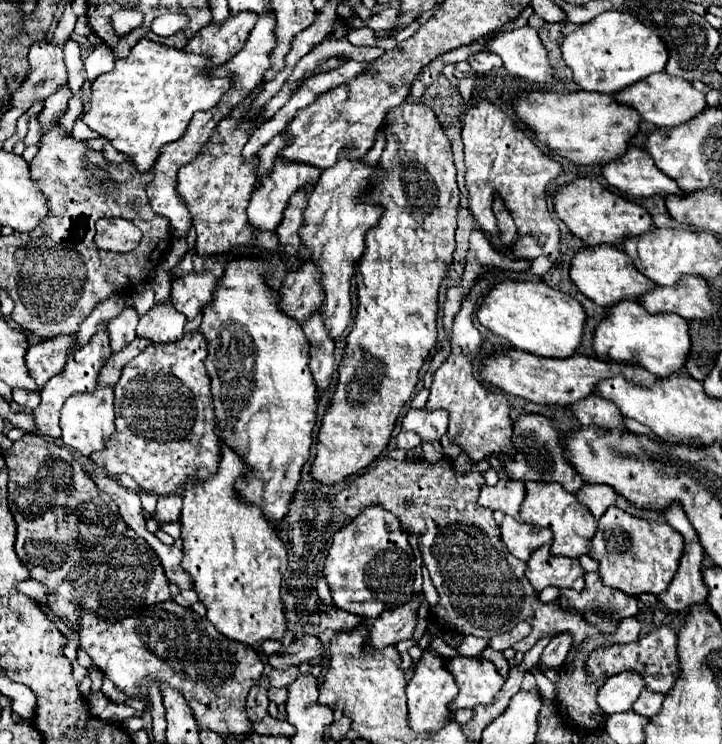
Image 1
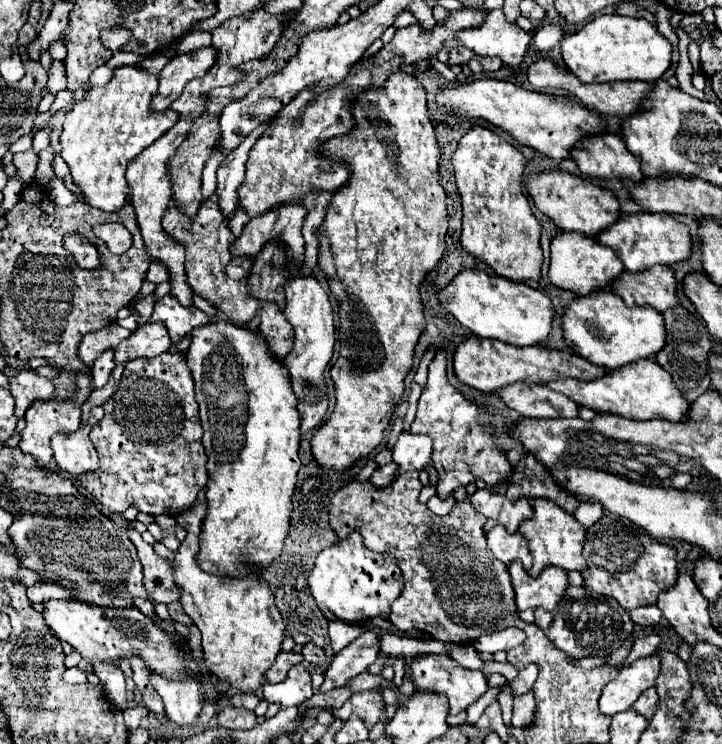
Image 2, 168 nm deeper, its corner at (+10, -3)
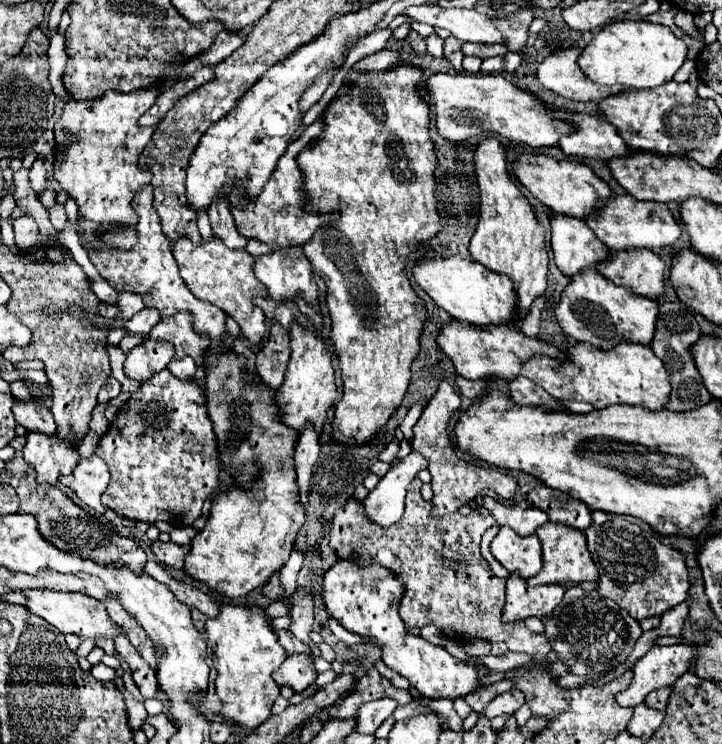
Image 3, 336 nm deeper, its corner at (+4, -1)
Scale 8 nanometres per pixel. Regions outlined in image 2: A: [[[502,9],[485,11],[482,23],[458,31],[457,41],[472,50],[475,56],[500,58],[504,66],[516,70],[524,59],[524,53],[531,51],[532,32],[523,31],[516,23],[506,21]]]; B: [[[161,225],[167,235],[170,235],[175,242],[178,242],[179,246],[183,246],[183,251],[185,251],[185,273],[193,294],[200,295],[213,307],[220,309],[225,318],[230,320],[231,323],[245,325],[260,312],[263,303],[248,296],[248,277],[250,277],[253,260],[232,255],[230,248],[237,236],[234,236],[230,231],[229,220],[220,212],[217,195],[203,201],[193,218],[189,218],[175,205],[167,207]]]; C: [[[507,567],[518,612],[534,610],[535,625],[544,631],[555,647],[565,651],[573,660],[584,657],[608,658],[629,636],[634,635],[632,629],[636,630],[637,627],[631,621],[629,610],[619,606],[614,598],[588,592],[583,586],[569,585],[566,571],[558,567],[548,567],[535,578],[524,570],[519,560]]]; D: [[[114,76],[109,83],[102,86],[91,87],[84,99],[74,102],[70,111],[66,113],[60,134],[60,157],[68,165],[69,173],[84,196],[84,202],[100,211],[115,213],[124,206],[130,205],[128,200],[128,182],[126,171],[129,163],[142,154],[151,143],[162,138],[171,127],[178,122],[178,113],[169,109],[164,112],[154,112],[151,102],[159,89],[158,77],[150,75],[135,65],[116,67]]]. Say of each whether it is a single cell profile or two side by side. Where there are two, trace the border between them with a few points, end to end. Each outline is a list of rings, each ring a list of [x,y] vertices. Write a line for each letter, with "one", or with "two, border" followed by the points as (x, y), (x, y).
A: one
B: one
C: two, border (569, 586), (565, 589), (564, 594), (553, 609), (545, 610), (537, 607), (534, 610)
D: one

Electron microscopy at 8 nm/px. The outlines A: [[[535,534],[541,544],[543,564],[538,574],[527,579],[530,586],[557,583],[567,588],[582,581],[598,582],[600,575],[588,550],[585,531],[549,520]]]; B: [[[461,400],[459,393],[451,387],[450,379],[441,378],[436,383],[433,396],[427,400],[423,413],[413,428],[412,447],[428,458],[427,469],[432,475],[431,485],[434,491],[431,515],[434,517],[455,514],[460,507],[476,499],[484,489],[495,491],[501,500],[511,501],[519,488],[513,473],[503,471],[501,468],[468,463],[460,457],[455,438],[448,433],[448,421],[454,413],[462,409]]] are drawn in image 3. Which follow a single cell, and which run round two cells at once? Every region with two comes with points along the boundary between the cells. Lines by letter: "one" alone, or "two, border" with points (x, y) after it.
A: one
B: one

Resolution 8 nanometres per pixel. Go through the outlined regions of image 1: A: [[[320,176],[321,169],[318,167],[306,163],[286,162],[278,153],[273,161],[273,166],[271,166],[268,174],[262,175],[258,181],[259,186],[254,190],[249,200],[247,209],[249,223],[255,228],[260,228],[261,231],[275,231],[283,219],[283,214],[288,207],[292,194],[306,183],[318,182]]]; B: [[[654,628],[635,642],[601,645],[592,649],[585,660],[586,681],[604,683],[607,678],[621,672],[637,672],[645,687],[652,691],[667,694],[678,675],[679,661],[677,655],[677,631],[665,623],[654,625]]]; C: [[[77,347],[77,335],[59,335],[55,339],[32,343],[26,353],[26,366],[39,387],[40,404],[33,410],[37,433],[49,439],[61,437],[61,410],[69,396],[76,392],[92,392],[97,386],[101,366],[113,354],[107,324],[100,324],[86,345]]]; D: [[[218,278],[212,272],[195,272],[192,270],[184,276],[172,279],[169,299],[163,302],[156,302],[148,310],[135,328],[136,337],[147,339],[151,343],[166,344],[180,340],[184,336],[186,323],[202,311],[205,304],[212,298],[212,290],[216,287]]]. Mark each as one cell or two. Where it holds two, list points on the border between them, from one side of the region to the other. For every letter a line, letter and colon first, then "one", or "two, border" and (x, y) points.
A: one
B: one
C: two, border (76, 348), (68, 356), (64, 367), (40, 390)
D: two, border (169, 299), (170, 303), (188, 320)

